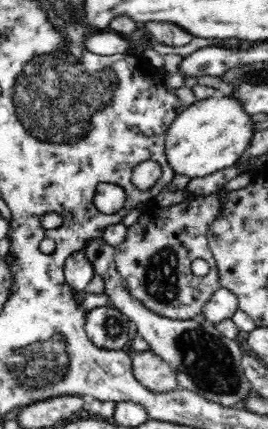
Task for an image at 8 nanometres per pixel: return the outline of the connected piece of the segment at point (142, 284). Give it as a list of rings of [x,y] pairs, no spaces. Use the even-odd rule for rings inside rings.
[[[220,191],[212,196],[196,196],[188,198],[178,204],[168,207],[150,206],[142,211],[136,223],[128,226],[126,239],[118,247],[114,247],[116,270],[122,276],[124,287],[131,297],[136,298],[142,306],[149,311],[170,320],[192,320],[197,315],[202,315],[204,305],[210,301],[220,286],[219,274],[217,273],[216,260],[208,245],[206,231],[209,225],[219,215],[220,197],[226,193]],[[194,259],[204,259],[210,265],[210,272],[204,277],[196,277],[192,273],[191,265]]]

